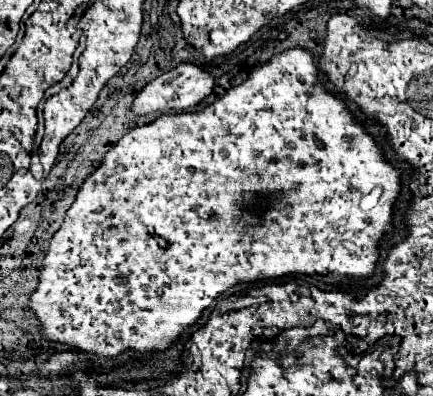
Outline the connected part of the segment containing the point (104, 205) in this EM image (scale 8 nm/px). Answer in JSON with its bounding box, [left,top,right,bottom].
[31,47,399,357]

